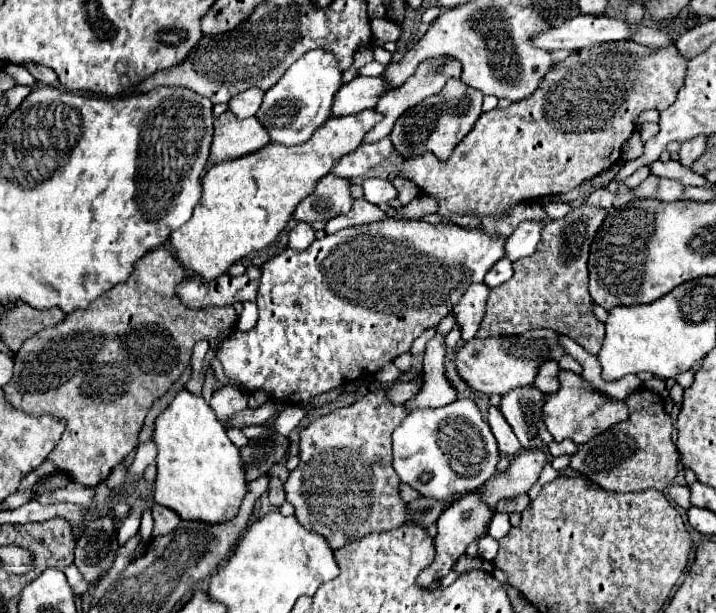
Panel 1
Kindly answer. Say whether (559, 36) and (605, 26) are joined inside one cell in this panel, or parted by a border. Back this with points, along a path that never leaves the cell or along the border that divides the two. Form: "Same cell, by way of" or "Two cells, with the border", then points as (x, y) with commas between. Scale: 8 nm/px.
Same cell, by way of (564, 35)

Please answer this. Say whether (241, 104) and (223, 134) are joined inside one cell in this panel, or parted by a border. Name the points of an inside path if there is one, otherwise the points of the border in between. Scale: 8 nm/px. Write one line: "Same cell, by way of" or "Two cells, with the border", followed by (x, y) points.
Two cells, with the border (228, 110), (230, 110), (238, 119), (241, 120), (255, 116)

